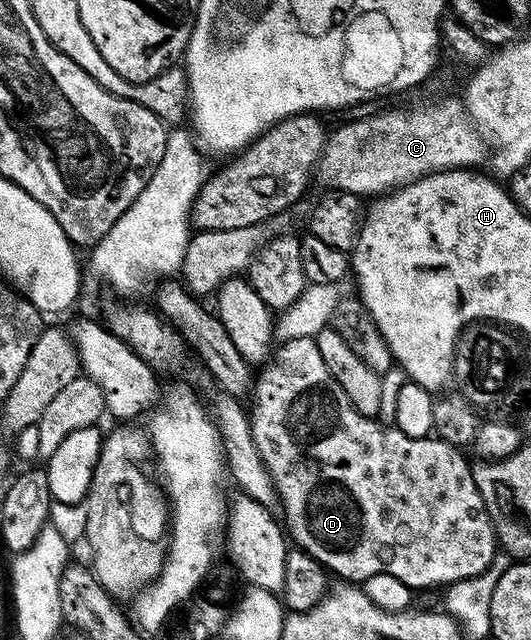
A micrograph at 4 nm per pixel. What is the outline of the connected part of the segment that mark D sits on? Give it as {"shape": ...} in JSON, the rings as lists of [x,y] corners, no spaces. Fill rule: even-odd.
{"shape":[[[301,339],[300,341],[292,341],[291,343],[282,343],[281,346],[277,348],[276,354],[273,356],[272,362],[265,368],[266,372],[261,376],[260,374],[256,379],[256,386],[252,392],[252,404],[254,403],[254,411],[252,407],[252,426],[254,429],[254,440],[258,446],[258,452],[260,457],[265,461],[267,469],[270,471],[270,475],[274,479],[274,488],[278,491],[278,497],[280,500],[280,505],[282,509],[286,509],[286,519],[285,522],[288,524],[289,534],[292,536],[299,548],[305,551],[307,555],[311,555],[318,564],[323,568],[335,571],[336,574],[342,578],[350,585],[362,585],[365,584],[366,580],[376,577],[380,573],[388,573],[392,577],[400,577],[400,581],[404,581],[404,585],[414,588],[415,592],[422,593],[425,587],[440,587],[443,584],[451,585],[454,583],[462,582],[465,579],[472,579],[480,577],[493,563],[494,555],[500,551],[500,544],[498,541],[498,534],[494,528],[494,522],[490,519],[490,514],[486,511],[486,502],[482,500],[482,494],[480,489],[476,485],[474,480],[474,472],[472,470],[471,464],[468,462],[466,464],[466,459],[461,450],[457,447],[453,447],[450,442],[443,441],[438,437],[431,437],[428,439],[413,439],[408,437],[403,431],[397,429],[387,429],[378,419],[365,419],[363,415],[360,414],[358,410],[352,405],[352,401],[348,401],[348,393],[344,393],[344,389],[340,389],[340,385],[336,381],[336,377],[332,377],[332,373],[328,369],[328,365],[324,365],[324,357],[320,357],[320,349],[318,348],[317,342],[312,339]]]}

